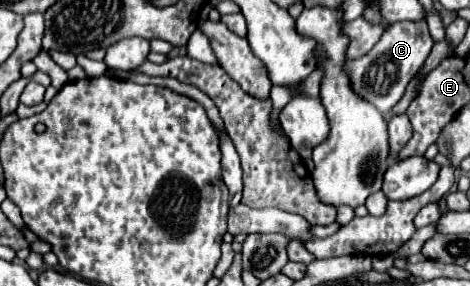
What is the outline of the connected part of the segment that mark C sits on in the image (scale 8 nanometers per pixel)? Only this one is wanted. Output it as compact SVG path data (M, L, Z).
M401 21L389 25L389 33L383 33L379 43L361 59L345 63L345 73L349 75L351 89L361 99L375 105L381 113L389 111L393 105L397 105L409 85L409 81L417 75L417 71L423 67L425 59L429 57L433 47L433 39L429 35L425 21Z

